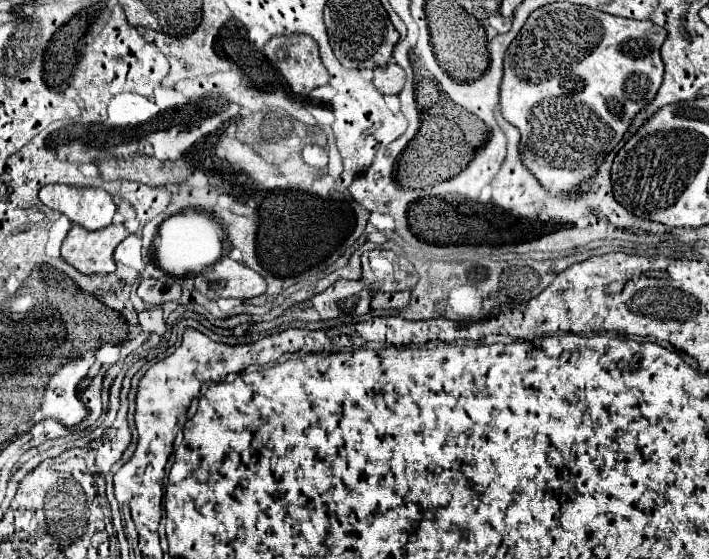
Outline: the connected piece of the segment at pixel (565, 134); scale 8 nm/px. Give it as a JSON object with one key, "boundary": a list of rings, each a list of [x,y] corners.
{"boundary":[[[565,1],[543,5],[529,15],[521,33],[517,33],[517,37],[513,39],[513,43],[509,45],[505,54],[503,83],[501,83],[501,113],[509,123],[513,123],[521,131],[519,149],[521,149],[521,159],[525,161],[527,169],[531,173],[535,173],[535,177],[541,181],[541,185],[545,185],[551,193],[563,195],[563,193],[571,191],[573,187],[577,187],[579,183],[583,183],[587,177],[591,177],[595,173],[595,169],[601,165],[601,161],[605,159],[605,155],[617,147],[617,143],[621,141],[621,135],[627,131],[635,113],[639,113],[645,105],[649,105],[653,101],[653,97],[661,85],[661,79],[663,79],[663,61],[661,61],[659,49],[661,49],[665,37],[667,37],[667,31],[663,27],[655,25],[653,21],[635,21],[635,19],[615,17],[615,15],[609,15],[603,11],[595,11],[595,9],[581,7],[575,3],[565,3]]]}

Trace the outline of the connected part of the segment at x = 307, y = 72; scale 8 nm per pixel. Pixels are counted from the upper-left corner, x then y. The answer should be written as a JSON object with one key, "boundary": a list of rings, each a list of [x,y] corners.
{"boundary":[[[277,35],[271,37],[265,45],[265,55],[275,63],[275,67],[281,71],[281,75],[287,79],[289,87],[297,95],[309,95],[315,87],[321,87],[329,81],[329,73],[321,63],[319,47],[309,35]]]}

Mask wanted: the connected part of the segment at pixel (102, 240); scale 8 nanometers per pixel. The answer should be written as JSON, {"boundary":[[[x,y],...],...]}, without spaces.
{"boundary":[[[123,223],[103,227],[101,231],[87,231],[81,225],[73,225],[67,233],[61,257],[85,275],[113,273],[115,247],[129,235]]]}

